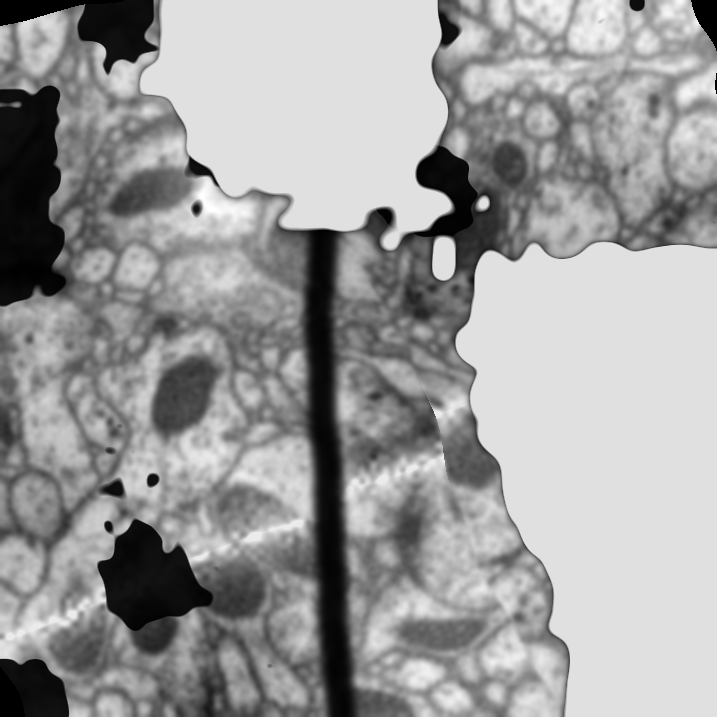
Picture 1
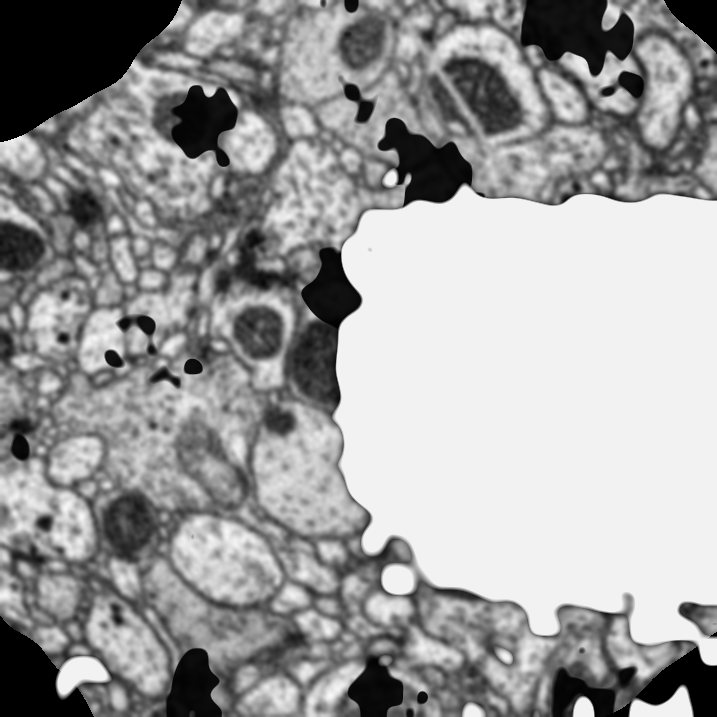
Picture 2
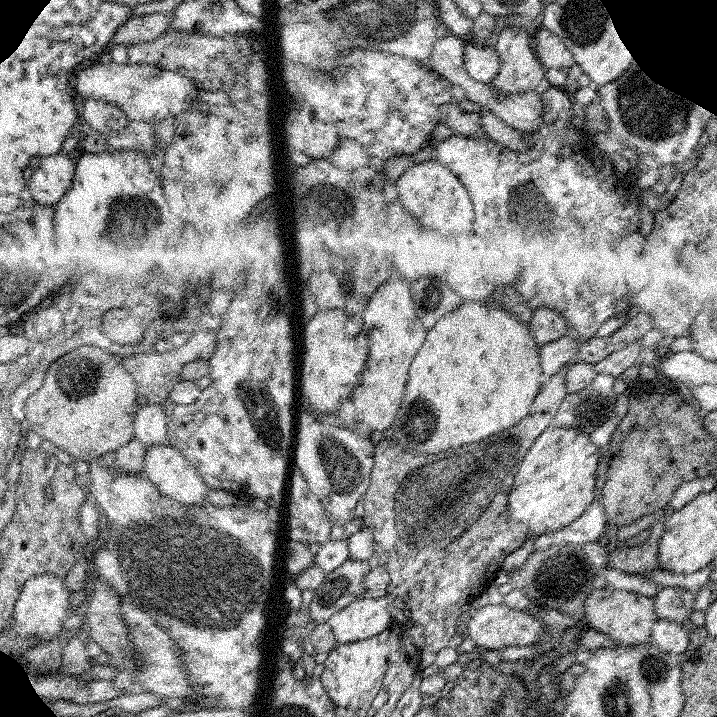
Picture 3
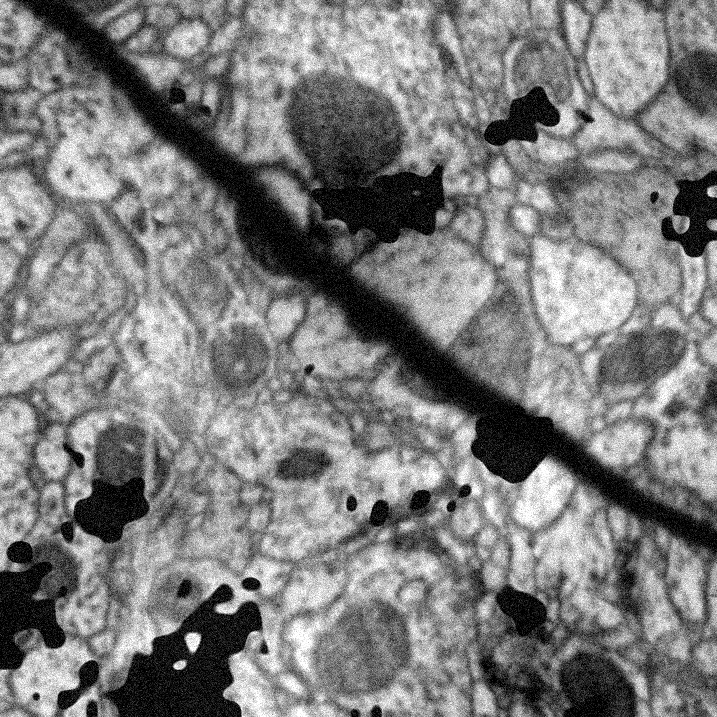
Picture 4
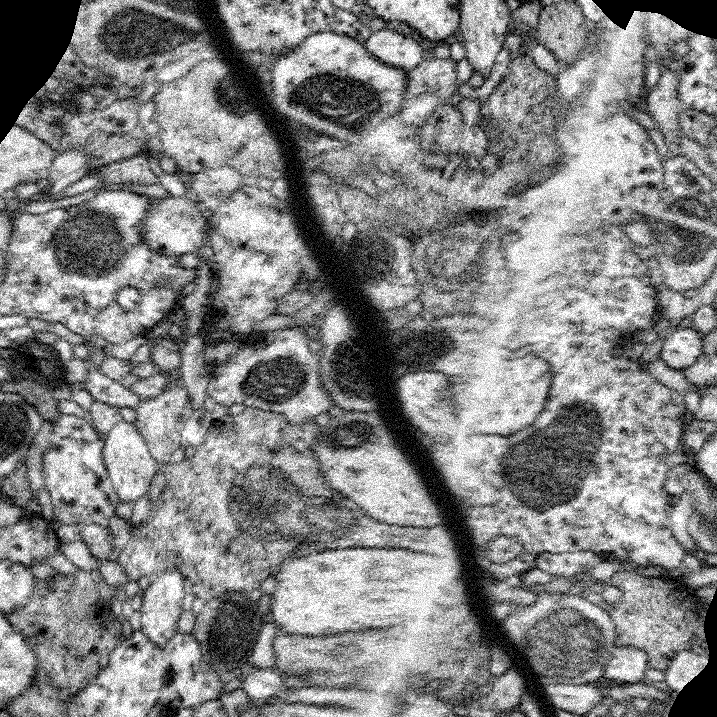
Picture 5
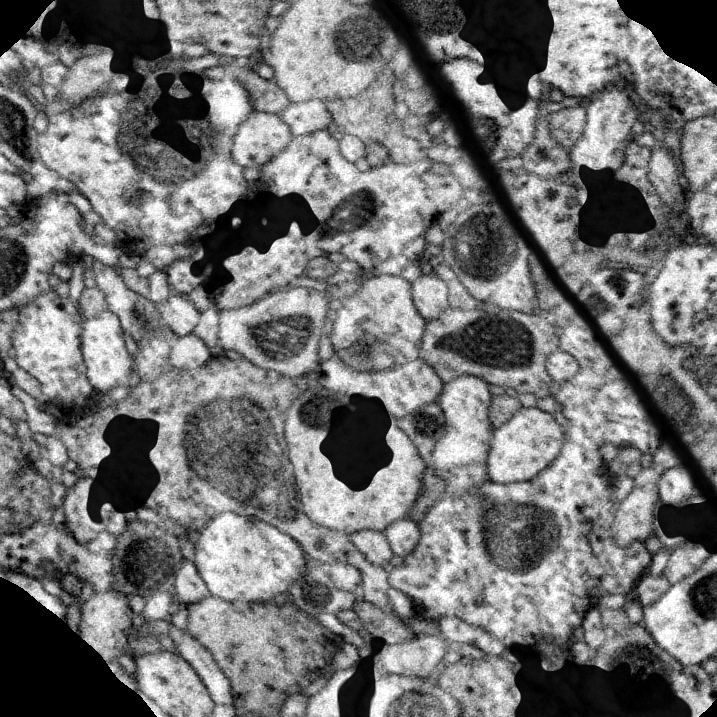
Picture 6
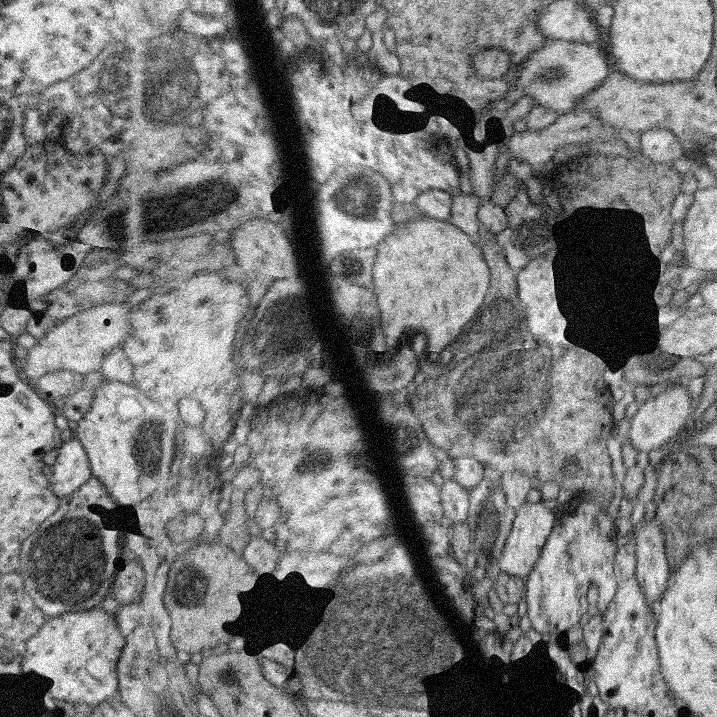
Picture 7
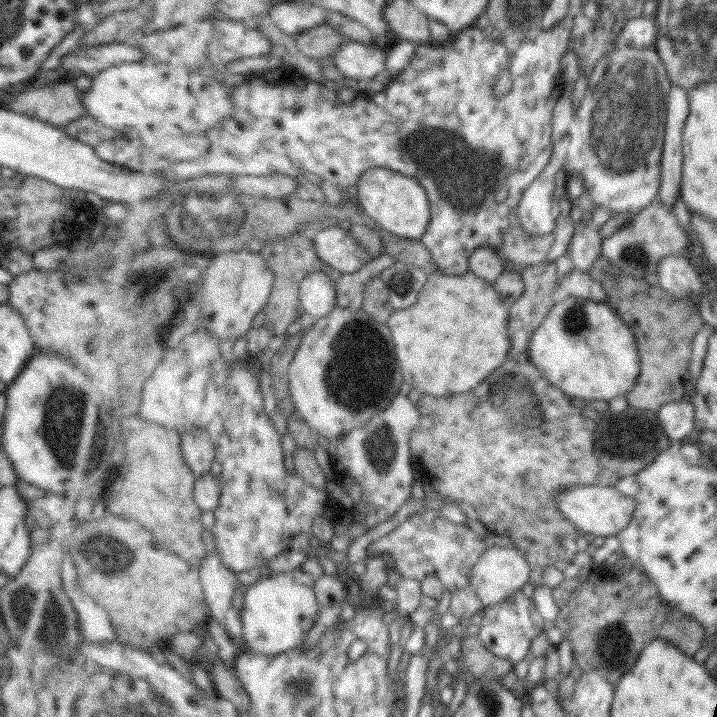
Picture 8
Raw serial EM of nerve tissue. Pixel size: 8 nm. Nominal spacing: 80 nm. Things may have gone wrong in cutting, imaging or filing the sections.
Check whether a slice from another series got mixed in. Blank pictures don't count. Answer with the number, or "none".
1

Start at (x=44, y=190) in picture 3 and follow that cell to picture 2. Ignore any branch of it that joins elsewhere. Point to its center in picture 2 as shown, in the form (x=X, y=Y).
(x=566, y=103)

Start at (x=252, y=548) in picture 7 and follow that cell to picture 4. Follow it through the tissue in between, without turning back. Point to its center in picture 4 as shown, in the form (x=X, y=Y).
(x=272, y=577)

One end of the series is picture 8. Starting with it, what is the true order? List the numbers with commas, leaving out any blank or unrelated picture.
8, 2, 5, 4, 6, 3, 7

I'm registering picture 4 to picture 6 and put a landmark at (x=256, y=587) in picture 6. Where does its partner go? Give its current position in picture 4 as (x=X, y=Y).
(x=599, y=269)

